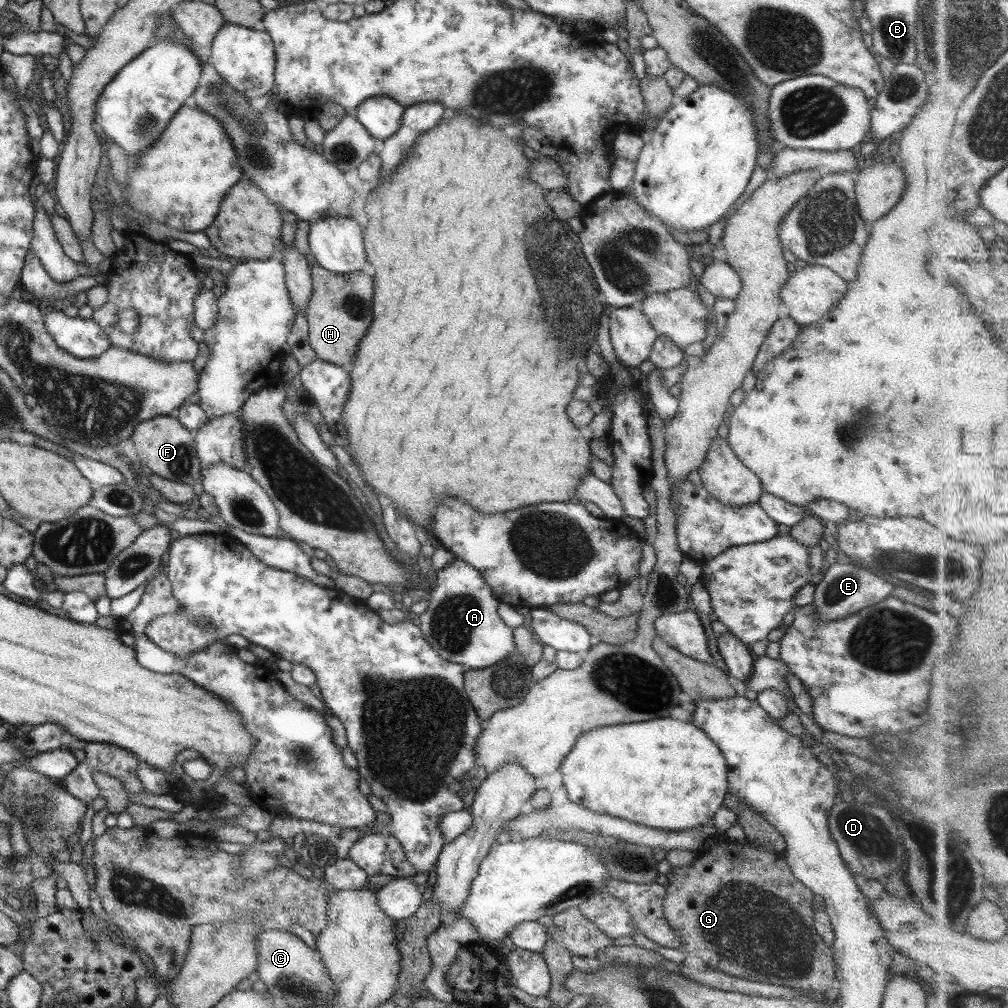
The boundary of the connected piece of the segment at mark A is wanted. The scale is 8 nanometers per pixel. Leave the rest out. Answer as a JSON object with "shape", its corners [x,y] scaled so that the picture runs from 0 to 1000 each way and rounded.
{"shape":[[[457,556],[443,558],[433,565],[432,582],[428,585],[425,601],[415,609],[415,624],[432,648],[461,665],[485,663],[511,647],[508,623],[501,621],[492,603],[494,596],[471,563]]]}

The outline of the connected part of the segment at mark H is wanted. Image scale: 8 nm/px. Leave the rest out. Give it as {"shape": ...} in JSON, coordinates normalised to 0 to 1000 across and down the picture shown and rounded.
{"shape":[[[313,261],[308,266],[310,291],[303,308],[306,338],[314,356],[334,363],[348,360],[353,355],[353,345],[363,332],[369,313],[371,280],[358,269],[330,272]]]}

